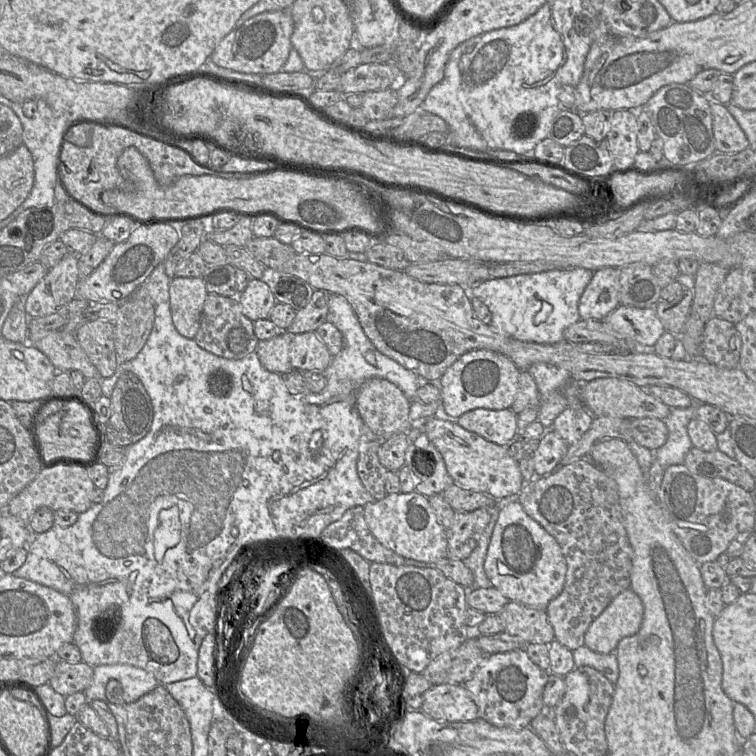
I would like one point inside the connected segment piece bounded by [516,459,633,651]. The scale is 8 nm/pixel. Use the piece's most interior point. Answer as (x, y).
(578, 504)

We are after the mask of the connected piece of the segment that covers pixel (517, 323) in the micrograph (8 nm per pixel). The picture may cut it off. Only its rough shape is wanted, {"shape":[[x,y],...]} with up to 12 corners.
{"shape":[[573,268],[473,285],[490,326],[555,344],[581,319],[593,273]]}

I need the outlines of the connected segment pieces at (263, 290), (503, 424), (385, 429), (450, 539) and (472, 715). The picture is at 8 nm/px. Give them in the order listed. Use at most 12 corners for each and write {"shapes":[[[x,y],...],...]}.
{"shapes":[[[251,279],[238,299],[253,322],[268,319],[277,303],[269,285]],[[476,408],[457,424],[491,443],[517,436],[511,409]],[[367,380],[360,417],[381,440],[409,432],[410,403],[398,386]],[[486,508],[457,512],[447,558],[467,558],[490,519]],[[462,684],[432,685],[423,713],[440,722],[478,719]]]}

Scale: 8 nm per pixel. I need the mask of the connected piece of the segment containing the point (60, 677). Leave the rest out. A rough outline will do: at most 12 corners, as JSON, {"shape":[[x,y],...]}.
{"shape":[[57,661],[48,684],[68,696],[84,692],[93,667]]}

